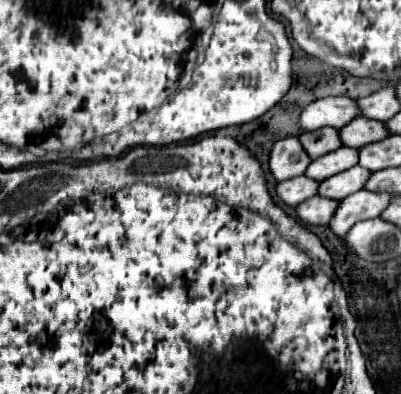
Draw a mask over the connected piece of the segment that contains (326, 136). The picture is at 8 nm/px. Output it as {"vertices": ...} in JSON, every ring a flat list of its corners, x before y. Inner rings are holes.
{"vertices":[[329,126,313,130,313,132,305,132,299,136,299,140,311,158,319,158,327,152,333,152,343,144,339,142,339,130]]}

